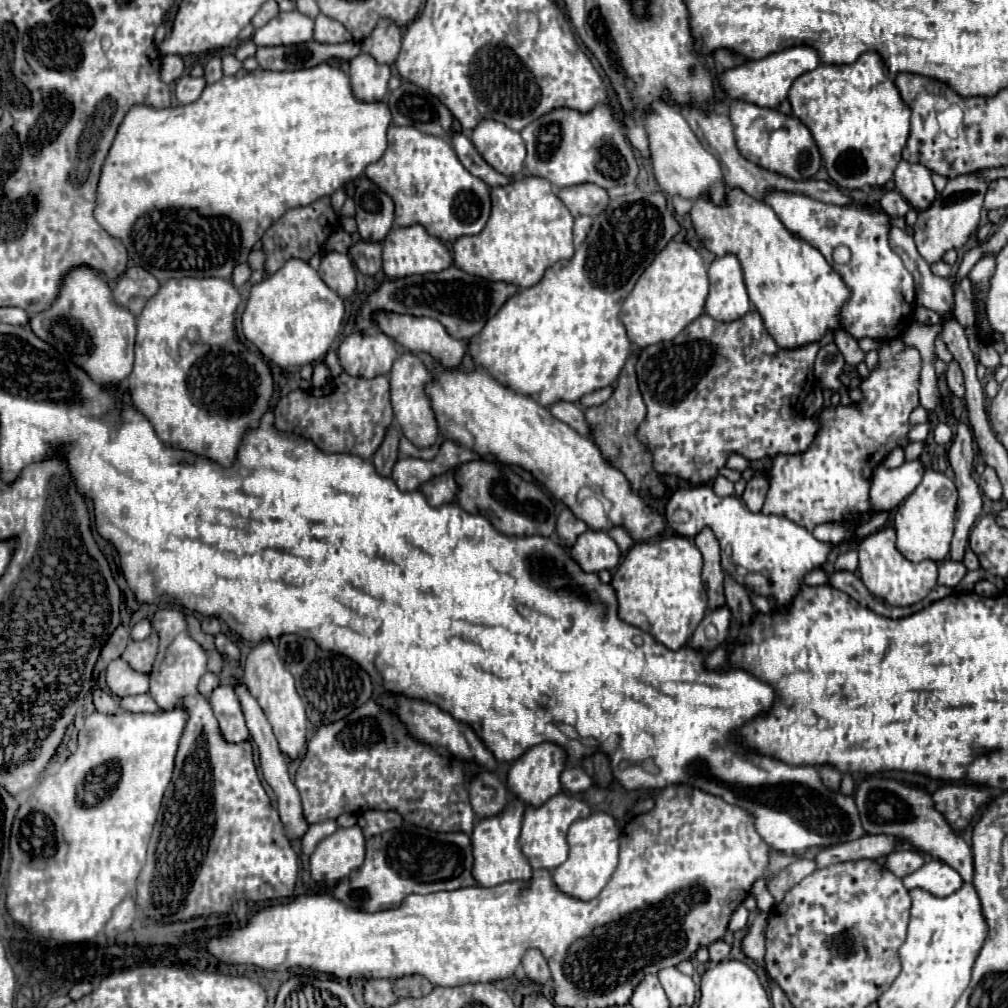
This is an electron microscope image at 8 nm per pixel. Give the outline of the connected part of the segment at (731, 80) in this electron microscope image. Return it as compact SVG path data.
M793 46L787 50L781 50L779 54L769 54L767 58L761 60L751 60L747 62L747 66L737 66L735 70L727 70L727 74L723 74L723 78L719 78L721 86L727 86L727 94L731 98L739 98L751 104L757 104L761 108L777 108L789 94L791 84L817 68L819 64L819 54L815 48L811 46Z

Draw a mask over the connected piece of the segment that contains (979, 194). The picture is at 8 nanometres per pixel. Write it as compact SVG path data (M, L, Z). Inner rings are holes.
M963 174L959 178L951 178L941 194L937 194L935 202L919 212L919 218L915 222L915 244L919 254L929 262L939 262L941 256L955 248L961 250L969 238L977 232L979 228L979 218L981 218L981 208L983 208L983 196L987 192L987 182L975 178L973 174Z

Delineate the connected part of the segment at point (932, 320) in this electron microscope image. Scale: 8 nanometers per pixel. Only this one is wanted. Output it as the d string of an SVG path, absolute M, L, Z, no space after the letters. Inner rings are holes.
M915 308L915 318L919 320L919 322L923 322L923 324L937 324L939 320L941 320L941 316L937 314L937 312L933 312L933 310L923 310L923 308Z

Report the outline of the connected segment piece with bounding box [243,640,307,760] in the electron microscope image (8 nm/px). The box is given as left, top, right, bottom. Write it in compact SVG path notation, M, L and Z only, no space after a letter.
M267 640L261 642L259 646L255 646L245 662L245 674L243 680L247 684L247 688L251 690L251 694L257 698L257 702L261 704L263 712L269 714L267 720L273 726L273 734L279 742L279 750L285 758L289 760L297 760L303 756L307 742L307 716L305 716L305 704L301 702L297 690L295 690L295 678L293 674L283 666L281 658L277 656L277 648Z

